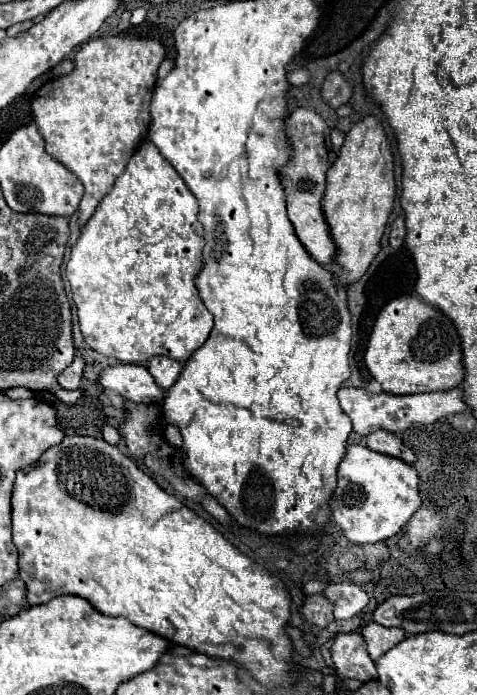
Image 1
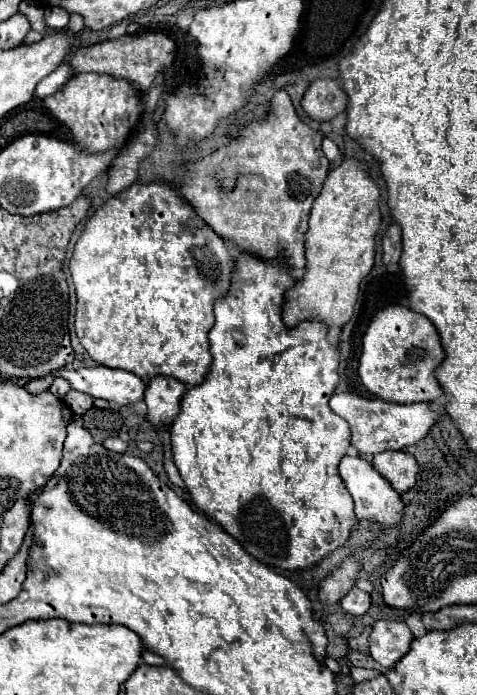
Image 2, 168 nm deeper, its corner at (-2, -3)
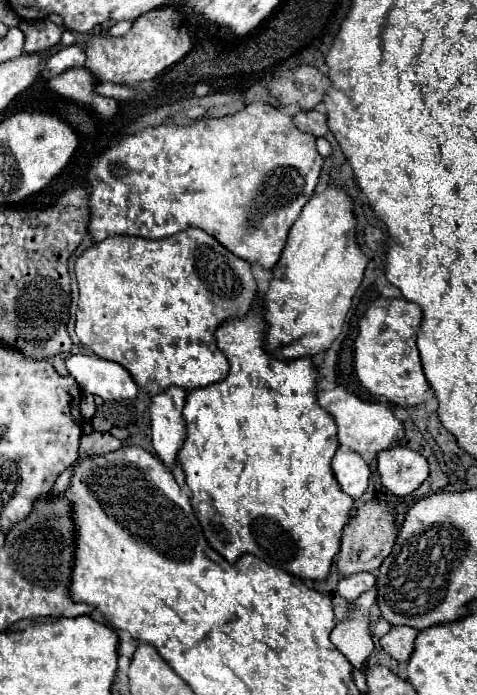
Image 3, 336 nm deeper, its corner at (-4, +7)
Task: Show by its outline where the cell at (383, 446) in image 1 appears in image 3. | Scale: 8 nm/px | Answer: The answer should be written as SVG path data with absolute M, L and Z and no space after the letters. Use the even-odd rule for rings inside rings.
M396 446L378 454L378 474L386 490L408 496L428 478L428 462L422 454Z

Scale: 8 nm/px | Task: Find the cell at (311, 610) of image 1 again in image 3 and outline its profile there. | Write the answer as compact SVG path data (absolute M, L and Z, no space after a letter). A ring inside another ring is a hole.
M370 500L356 508L346 526L342 528L342 548L338 554L338 570L342 576L356 572L376 572L384 558L390 554L396 540L394 506L384 500Z

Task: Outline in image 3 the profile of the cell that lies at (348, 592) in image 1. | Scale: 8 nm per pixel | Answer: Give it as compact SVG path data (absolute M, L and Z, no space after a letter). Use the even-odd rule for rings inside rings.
M360 572L360 574L352 574L352 576L344 576L338 582L338 594L346 600L356 600L362 592L370 590L374 586L376 578L372 572Z

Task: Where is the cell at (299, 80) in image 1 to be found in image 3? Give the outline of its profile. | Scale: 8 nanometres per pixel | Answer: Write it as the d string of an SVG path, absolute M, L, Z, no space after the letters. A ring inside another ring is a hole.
M252 102L248 104L244 110L232 114L232 116L222 116L222 118L200 118L190 126L148 126L144 132L136 134L136 136L126 136L120 144L108 148L104 154L100 154L98 158L94 158L88 166L86 172L86 182L90 186L90 194L88 194L88 208L90 208L90 222L88 222L88 234L92 236L92 242L102 242L108 236L142 236L142 238L150 238L150 240L158 240L164 236L172 236L180 230L188 230L188 228L200 228L204 232L208 232L210 236L214 236L226 250L230 250L232 254L236 254L238 258L250 262L250 264L260 264L264 268L274 268L276 262L280 260L286 236L292 228L292 224L296 222L296 218L300 216L302 208L306 206L306 202L312 198L314 188L318 184L318 176L320 176L320 168L322 168L322 156L316 152L316 138L310 134L300 132L294 124L292 118L282 114L280 110L276 110L270 104L264 102Z

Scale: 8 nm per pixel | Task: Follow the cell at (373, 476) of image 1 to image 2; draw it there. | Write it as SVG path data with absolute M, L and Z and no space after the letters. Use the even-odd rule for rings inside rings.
M344 456L338 470L346 488L350 490L350 496L354 498L354 514L358 520L378 524L378 526L390 526L390 528L402 522L406 512L406 502L402 494L396 492L392 484L372 466L372 462L368 462L362 456Z

